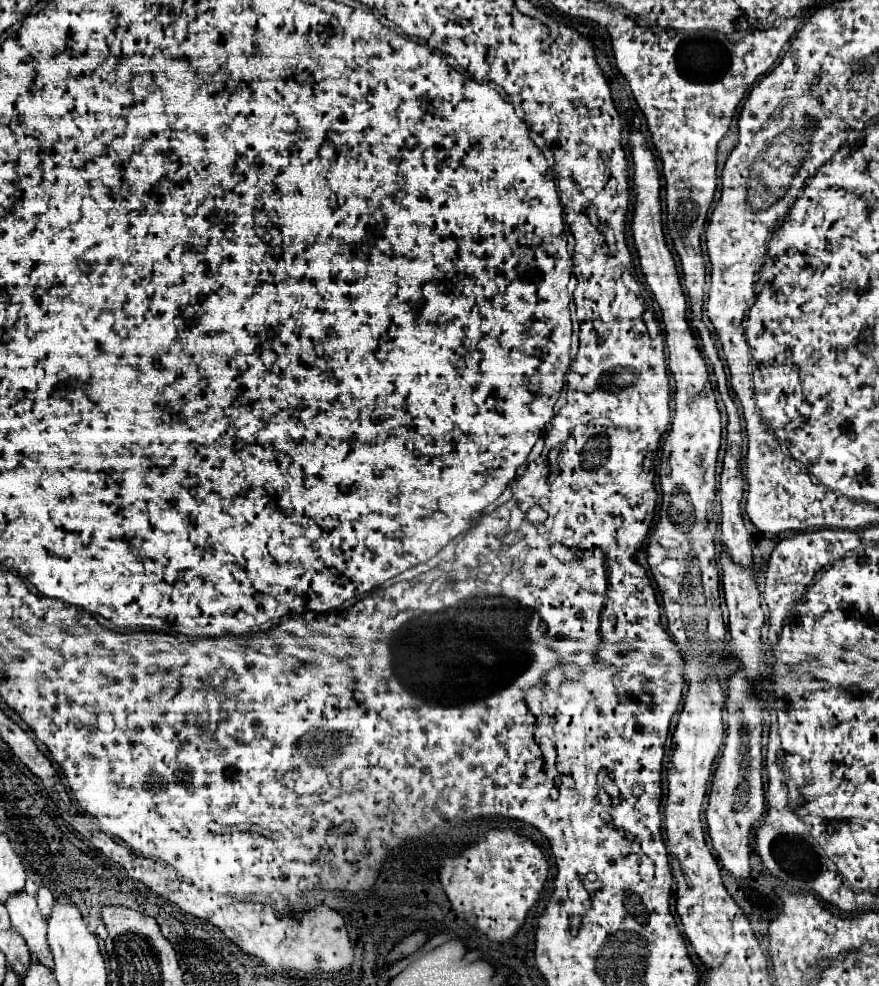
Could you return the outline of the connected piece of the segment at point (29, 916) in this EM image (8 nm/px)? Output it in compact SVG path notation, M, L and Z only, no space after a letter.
M16 891L8 897L6 909L10 913L12 927L26 939L30 955L46 967L52 967L54 963L50 957L50 947L46 945L46 919L40 915L34 895Z

